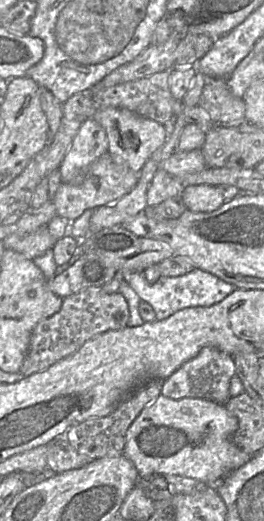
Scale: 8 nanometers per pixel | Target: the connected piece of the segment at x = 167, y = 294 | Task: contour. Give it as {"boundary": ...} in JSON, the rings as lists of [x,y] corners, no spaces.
{"boundary":[[[199,268],[180,276],[161,276],[156,282],[148,282],[143,272],[119,272],[124,279],[137,293],[142,301],[147,302],[156,314],[156,320],[164,320],[176,311],[189,307],[208,307],[220,302],[229,295],[236,287],[219,277]]]}

